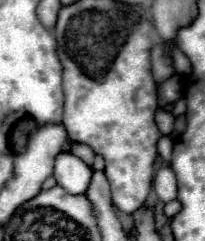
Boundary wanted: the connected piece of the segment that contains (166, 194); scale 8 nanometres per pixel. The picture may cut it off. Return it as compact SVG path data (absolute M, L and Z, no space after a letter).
M164 163L156 175L154 175L154 189L156 195L160 197L162 203L168 203L172 199L178 197L178 181L176 181L176 173L172 171L172 167L168 163Z

